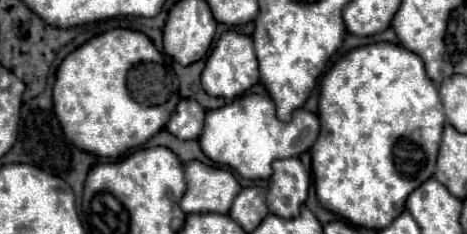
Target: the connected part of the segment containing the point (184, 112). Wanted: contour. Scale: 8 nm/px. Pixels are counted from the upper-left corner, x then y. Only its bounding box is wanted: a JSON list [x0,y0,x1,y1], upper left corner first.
[167,98,205,140]

